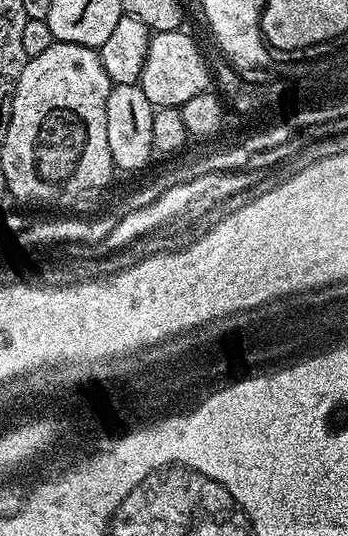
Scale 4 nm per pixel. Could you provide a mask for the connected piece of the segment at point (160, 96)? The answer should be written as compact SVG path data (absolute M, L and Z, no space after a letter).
M184 30L157 32L148 41L146 62L138 83L153 106L176 110L181 104L190 102L190 98L209 91L210 68L208 72L208 64L204 61L199 46Z

